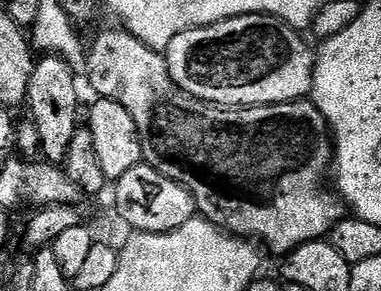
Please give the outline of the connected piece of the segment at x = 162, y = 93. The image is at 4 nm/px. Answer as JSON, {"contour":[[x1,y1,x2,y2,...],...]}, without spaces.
{"contour":[[123,28,115,29,98,35,93,40,92,47,88,50,88,82,92,85,93,95,114,100,118,104,122,104,122,108,126,108,126,112,130,112,130,116,136,125,136,135,140,138,140,153,143,161,147,165,153,166,158,172,162,172,162,176,182,184,182,188,186,188,190,192,199,217,208,219,209,222,213,222,220,229,227,230,229,234,235,234,237,238,255,240,257,243,265,242,277,256,287,254,289,250,296,249,303,242,314,242,331,235,332,227,342,217,342,202,331,189,329,189,330,191,324,190,324,173,327,170,329,173,330,170,330,154,328,158,328,146,324,143,326,123,321,118,315,102,295,100,275,102,269,106,217,106,214,102,203,102,201,98,191,98,185,90,178,89,172,83,171,78,168,76,165,59,157,51,146,44,142,44,142,40,138,40,135,36,129,34,127,30]]}

